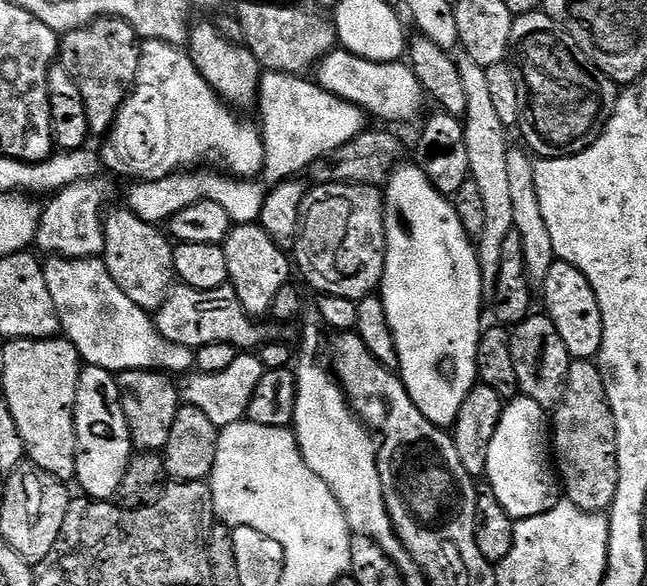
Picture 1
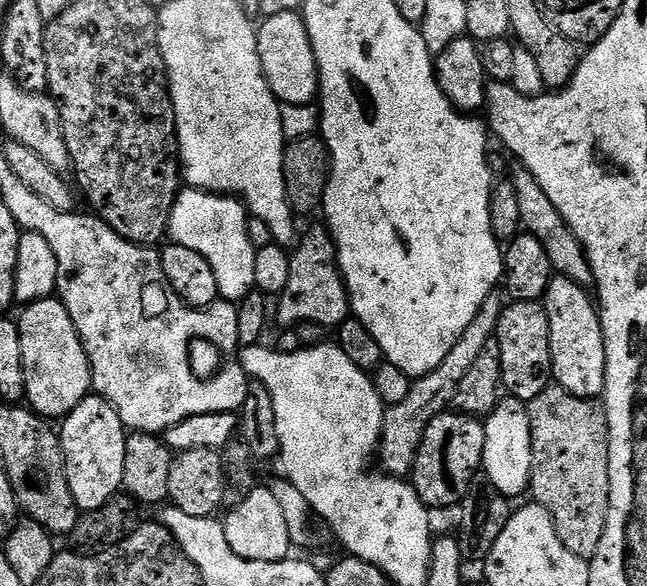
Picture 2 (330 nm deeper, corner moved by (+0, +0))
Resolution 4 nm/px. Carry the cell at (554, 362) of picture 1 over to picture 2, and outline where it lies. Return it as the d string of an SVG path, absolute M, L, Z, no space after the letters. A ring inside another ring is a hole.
M513 300L501 307L494 348L502 366L503 391L511 399L525 402L533 400L553 383L550 322L541 301Z

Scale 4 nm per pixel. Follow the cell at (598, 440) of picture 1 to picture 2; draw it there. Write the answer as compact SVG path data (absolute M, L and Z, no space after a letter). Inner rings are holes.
M550 386L538 394L538 398L527 401L528 417L530 418L530 438L532 439L532 482L530 496L535 503L541 504L552 515L556 536L570 550L570 554L581 556L585 562L591 561L598 550L598 542L602 542L602 534L606 530L606 518L610 506L610 450L608 449L608 419L603 403L599 399L587 400L570 394L559 386Z

